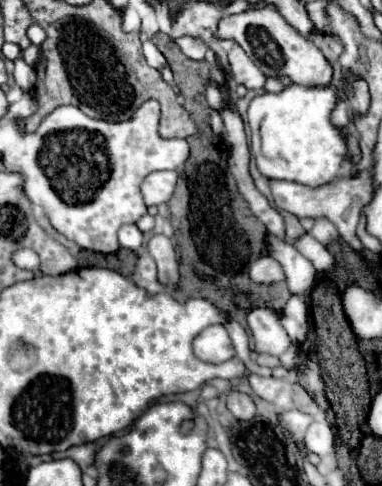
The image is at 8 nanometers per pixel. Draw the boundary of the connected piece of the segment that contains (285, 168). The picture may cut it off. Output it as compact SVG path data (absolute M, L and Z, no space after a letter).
M289 85L279 93L263 93L255 97L249 105L249 125L253 135L259 137L259 145L251 145L251 155L257 161L257 167L263 177L267 179L283 179L295 181L307 187L321 187L325 183L335 181L341 175L341 167L345 163L345 141L341 131L331 125L331 111L335 107L337 93L331 87L301 87Z

